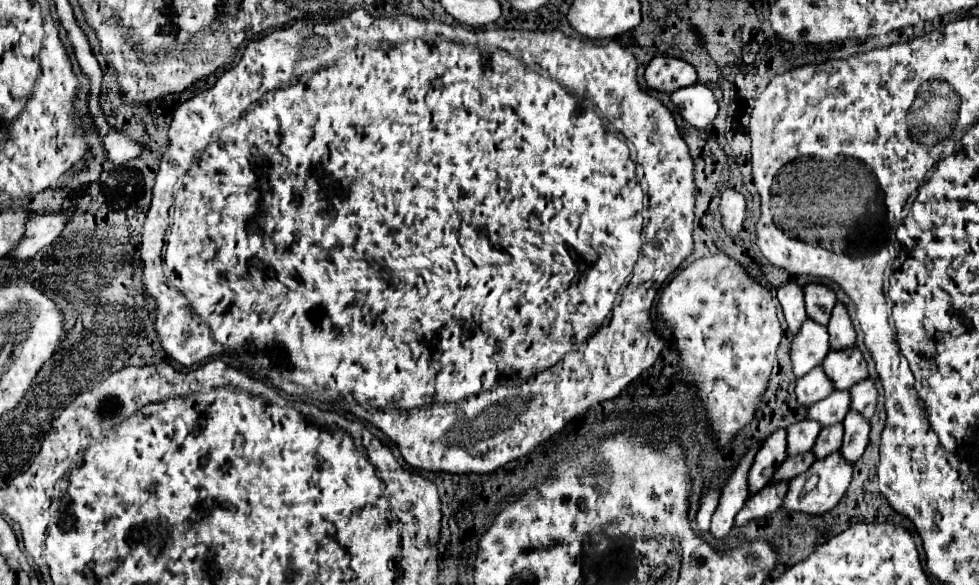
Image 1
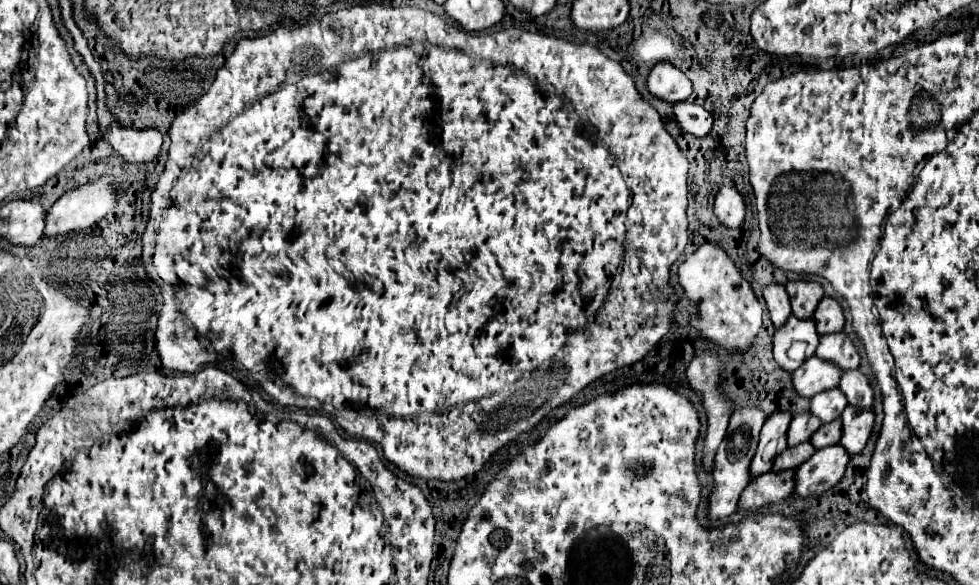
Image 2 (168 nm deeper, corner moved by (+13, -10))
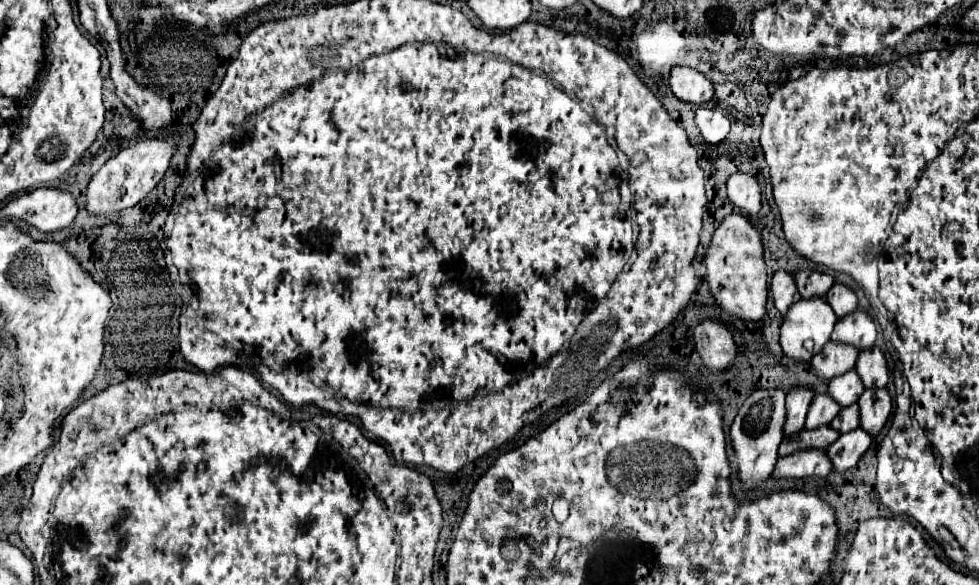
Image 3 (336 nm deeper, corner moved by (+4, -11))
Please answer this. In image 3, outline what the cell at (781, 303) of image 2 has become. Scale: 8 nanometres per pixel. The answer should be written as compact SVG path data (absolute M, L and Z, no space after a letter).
M776 271L772 275L770 291L772 291L772 297L774 297L774 305L782 315L786 315L790 305L800 299L794 277L790 273L786 273L786 271Z

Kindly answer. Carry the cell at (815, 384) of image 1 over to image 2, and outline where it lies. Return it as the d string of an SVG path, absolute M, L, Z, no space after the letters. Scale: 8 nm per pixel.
M807 358L799 370L793 372L793 386L801 396L813 398L815 394L835 388L841 378L841 368L829 360L823 358Z

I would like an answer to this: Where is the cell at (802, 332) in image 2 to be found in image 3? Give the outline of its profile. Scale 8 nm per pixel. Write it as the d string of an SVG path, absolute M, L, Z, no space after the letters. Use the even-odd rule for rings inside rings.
M824 297L796 301L780 327L780 345L784 355L790 359L810 361L812 355L830 341L836 321L838 317ZM808 339L814 341L812 351L804 349L804 341Z

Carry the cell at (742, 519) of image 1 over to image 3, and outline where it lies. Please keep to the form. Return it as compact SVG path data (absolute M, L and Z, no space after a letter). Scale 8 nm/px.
M810 449L810 451L798 451L790 457L778 459L772 479L774 481L808 479L808 477L824 479L824 477L828 477L830 471L832 471L832 465L830 465L826 453Z

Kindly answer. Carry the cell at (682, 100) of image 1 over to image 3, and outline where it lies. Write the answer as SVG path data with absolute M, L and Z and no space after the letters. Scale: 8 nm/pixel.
M700 107L696 111L696 125L704 137L706 143L720 143L726 139L730 131L730 121L720 109L710 109L710 107Z

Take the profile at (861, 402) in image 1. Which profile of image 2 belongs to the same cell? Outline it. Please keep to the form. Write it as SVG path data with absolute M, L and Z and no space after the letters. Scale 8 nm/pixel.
M857 368L843 372L843 376L839 380L839 388L845 392L849 404L855 404L855 406L871 406L873 404L875 392L873 392L867 376Z

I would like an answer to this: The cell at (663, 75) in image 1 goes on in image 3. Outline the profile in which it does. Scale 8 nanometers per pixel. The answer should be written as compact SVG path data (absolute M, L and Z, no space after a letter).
M672 67L670 89L680 101L696 103L696 105L708 103L714 95L712 83L702 73L690 67Z

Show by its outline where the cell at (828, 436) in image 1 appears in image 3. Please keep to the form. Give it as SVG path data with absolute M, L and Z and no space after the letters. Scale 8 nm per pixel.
M854 403L852 407L842 409L840 415L836 415L836 419L830 423L830 427L834 431L838 431L840 435L848 433L848 431L854 431L858 427L858 405Z

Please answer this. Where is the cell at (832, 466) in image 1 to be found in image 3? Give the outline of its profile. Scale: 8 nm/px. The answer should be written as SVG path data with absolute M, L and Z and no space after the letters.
M862 429L840 435L836 439L836 443L832 443L832 447L826 449L826 455L832 463L832 471L834 473L844 473L844 471L856 467L856 463L866 453L870 443L872 443L872 437Z

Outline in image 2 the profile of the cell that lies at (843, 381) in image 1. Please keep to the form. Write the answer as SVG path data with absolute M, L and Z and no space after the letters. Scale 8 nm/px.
M833 332L821 336L819 348L815 352L819 358L825 358L829 362L835 362L841 366L841 370L857 368L859 366L859 352L853 344L853 340L845 332Z

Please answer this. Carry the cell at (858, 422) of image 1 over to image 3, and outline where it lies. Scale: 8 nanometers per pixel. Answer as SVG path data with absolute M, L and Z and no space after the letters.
M866 389L858 399L860 407L860 429L868 431L870 435L878 435L888 421L892 399L886 389Z

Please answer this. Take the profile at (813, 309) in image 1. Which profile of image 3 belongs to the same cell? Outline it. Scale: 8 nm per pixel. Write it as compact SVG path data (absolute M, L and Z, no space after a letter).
M798 271L794 275L796 285L798 285L798 293L804 299L814 299L814 297L824 297L828 293L828 289L834 285L832 275L828 273L818 273L818 271Z

